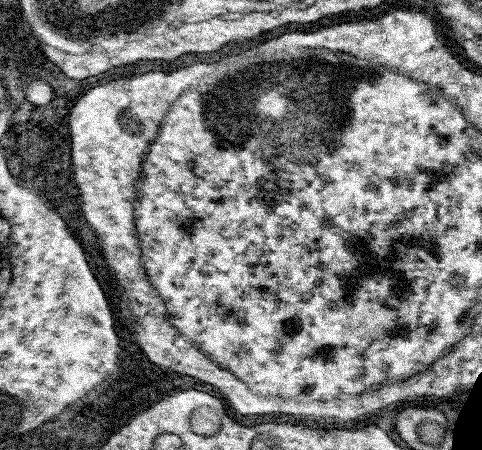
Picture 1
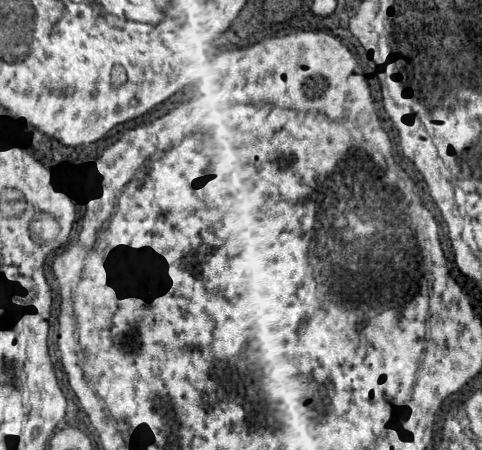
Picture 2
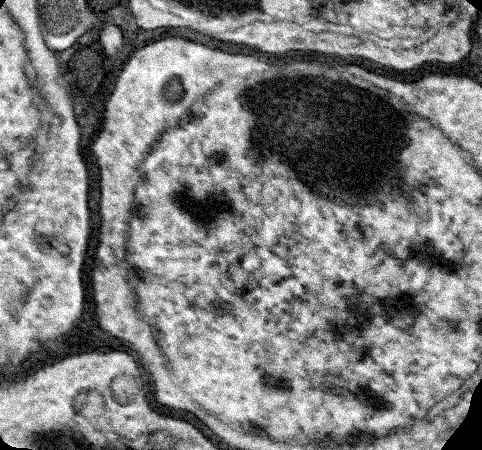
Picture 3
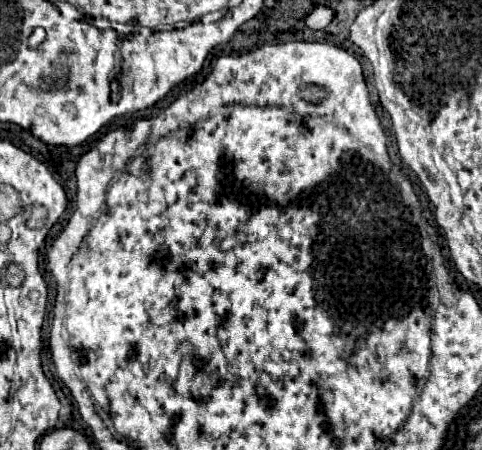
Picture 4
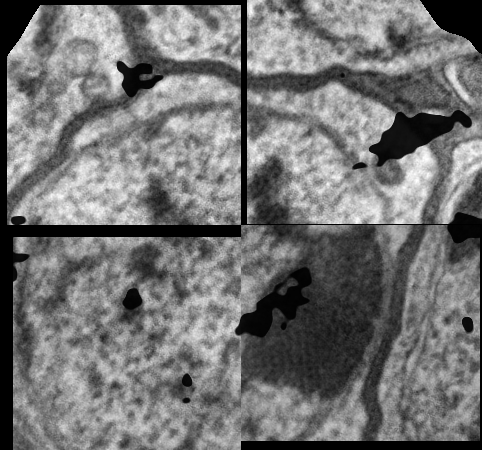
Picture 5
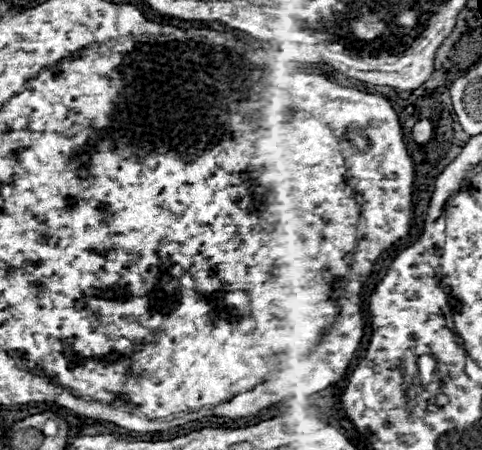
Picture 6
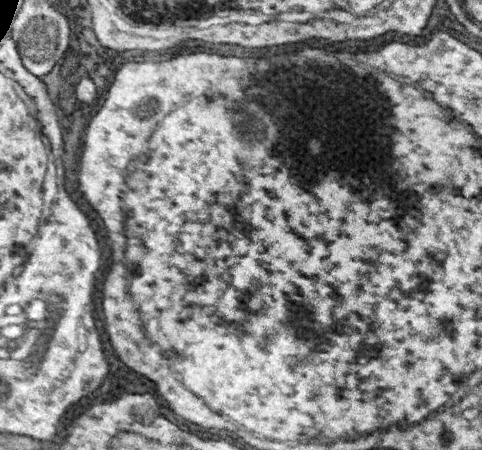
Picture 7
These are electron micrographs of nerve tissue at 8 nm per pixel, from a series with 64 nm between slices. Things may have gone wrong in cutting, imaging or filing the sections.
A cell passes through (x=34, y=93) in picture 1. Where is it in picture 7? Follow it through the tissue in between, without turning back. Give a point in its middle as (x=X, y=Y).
(x=86, y=89)

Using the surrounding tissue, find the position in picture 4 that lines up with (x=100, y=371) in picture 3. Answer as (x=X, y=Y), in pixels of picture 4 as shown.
(x=41, y=189)

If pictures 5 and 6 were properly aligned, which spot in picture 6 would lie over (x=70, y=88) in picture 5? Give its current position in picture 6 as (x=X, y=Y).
(x=276, y=441)

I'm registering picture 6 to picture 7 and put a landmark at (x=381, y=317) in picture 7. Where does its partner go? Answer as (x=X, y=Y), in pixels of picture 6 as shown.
(x=83, y=276)

